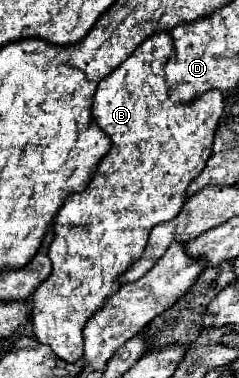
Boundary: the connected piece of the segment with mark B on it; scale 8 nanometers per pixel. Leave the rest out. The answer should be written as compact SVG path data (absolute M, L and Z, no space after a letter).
M165 30L155 32L153 36L145 38L137 50L97 86L91 112L99 128L111 138L111 150L97 164L97 170L85 192L71 194L59 210L53 222L55 238L49 246L53 270L31 296L31 324L37 340L49 344L51 350L65 362L75 362L83 356L81 330L85 322L95 310L103 306L105 298L119 290L117 276L123 274L137 258L141 258L151 228L173 220L179 214L185 204L185 190L189 182L201 174L207 158L211 156L213 134L223 114L223 94L219 90L209 90L187 104L171 102L163 76L169 54L171 34Z

